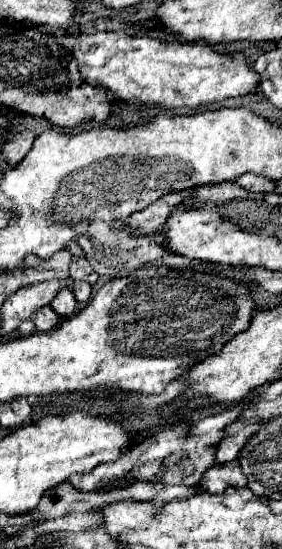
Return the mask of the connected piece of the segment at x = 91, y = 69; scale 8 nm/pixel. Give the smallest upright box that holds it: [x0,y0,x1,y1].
[56,33,260,107]

